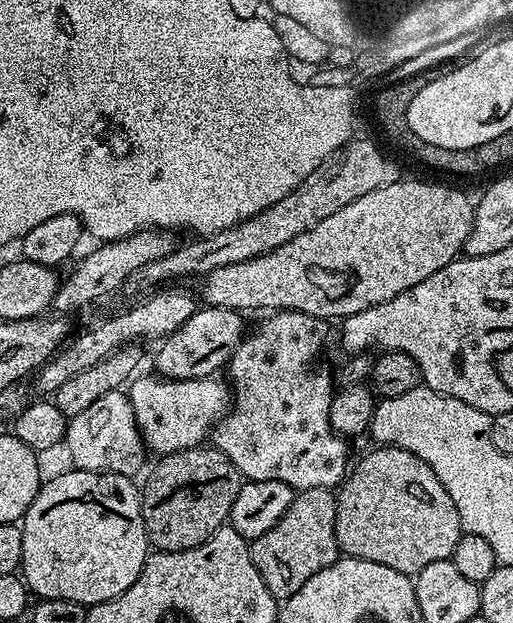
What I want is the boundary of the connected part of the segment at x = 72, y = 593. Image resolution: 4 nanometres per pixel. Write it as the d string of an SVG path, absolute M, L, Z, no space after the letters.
M68 468L65 474L60 474L57 478L50 479L49 482L47 479L41 485L39 492L34 496L34 500L30 504L30 508L24 513L22 525L20 526L22 554L19 569L22 571L24 583L26 583L29 591L37 599L74 600L83 606L97 606L100 602L105 602L122 592L126 592L126 588L130 588L130 584L134 584L134 580L138 580L138 576L144 567L144 561L147 560L150 553L150 543L148 541L148 533L144 527L142 490L137 483L135 486L132 482L135 481L127 474L99 474L89 470Z

